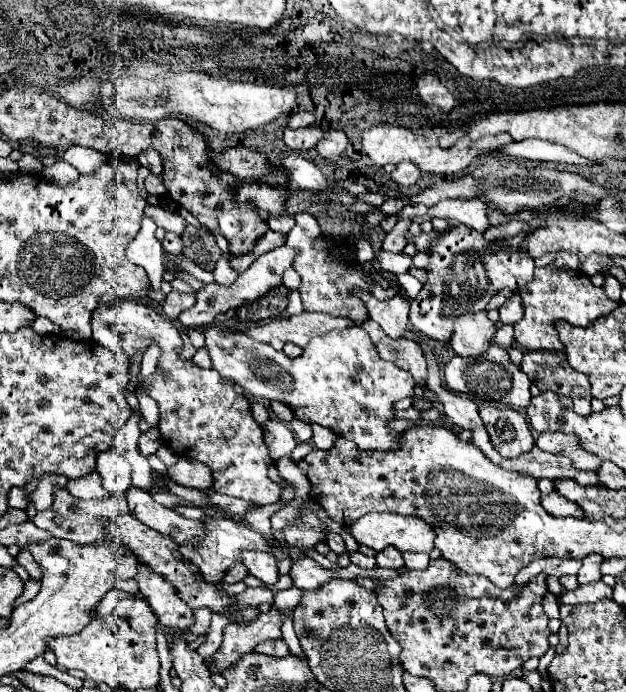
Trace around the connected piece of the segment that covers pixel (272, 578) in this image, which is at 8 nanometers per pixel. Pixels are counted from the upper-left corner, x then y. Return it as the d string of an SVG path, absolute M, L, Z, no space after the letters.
M244 551L242 553L242 563L260 581L264 581L264 583L276 583L276 579L278 579L278 567L276 567L276 557L274 555L260 553L260 551Z

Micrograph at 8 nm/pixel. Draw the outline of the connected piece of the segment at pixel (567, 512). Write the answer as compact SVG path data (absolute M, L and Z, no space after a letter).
M552 491L550 495L544 495L542 497L542 507L554 517L576 517L576 519L584 517L582 509L576 503L562 497L558 491Z

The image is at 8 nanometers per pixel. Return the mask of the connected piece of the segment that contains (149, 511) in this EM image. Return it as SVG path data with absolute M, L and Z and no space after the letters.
M130 487L126 491L128 507L136 519L140 519L144 525L152 527L158 533L168 533L176 543L196 543L196 539L204 537L204 529L200 521L186 519L178 515L176 511L156 505L152 495L140 487Z

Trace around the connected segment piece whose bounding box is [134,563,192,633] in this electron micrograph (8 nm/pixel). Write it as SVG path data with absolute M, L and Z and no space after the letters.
M142 563L134 579L138 581L140 591L148 597L148 603L162 625L168 629L178 627L180 633L192 625L192 609L184 605L184 601L176 599L176 593L168 581L164 581L160 575L154 575L154 571L146 569Z

